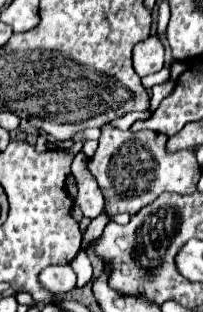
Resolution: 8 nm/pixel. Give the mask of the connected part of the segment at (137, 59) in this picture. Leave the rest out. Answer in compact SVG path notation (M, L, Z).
M150 36L134 46L134 70L140 78L164 68L164 46L158 36Z

